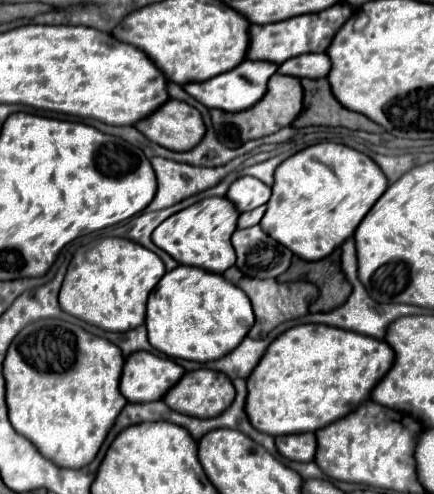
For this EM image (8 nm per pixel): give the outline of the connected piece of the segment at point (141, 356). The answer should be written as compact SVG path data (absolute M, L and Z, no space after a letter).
M135 352L125 360L121 374L121 394L125 394L129 402L157 402L163 400L163 396L181 380L183 374L185 370L173 360L159 358L151 352Z

